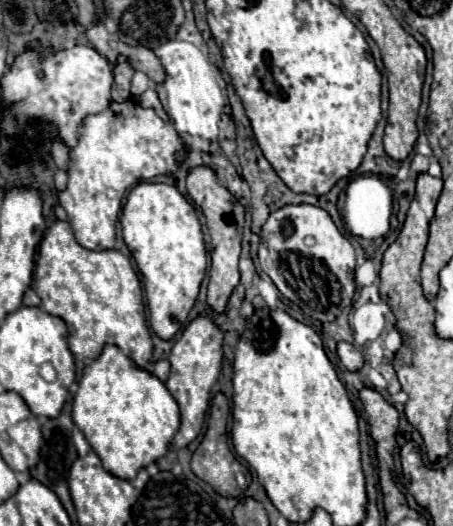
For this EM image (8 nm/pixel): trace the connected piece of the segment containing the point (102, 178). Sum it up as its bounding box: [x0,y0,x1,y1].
[58,98,188,250]

